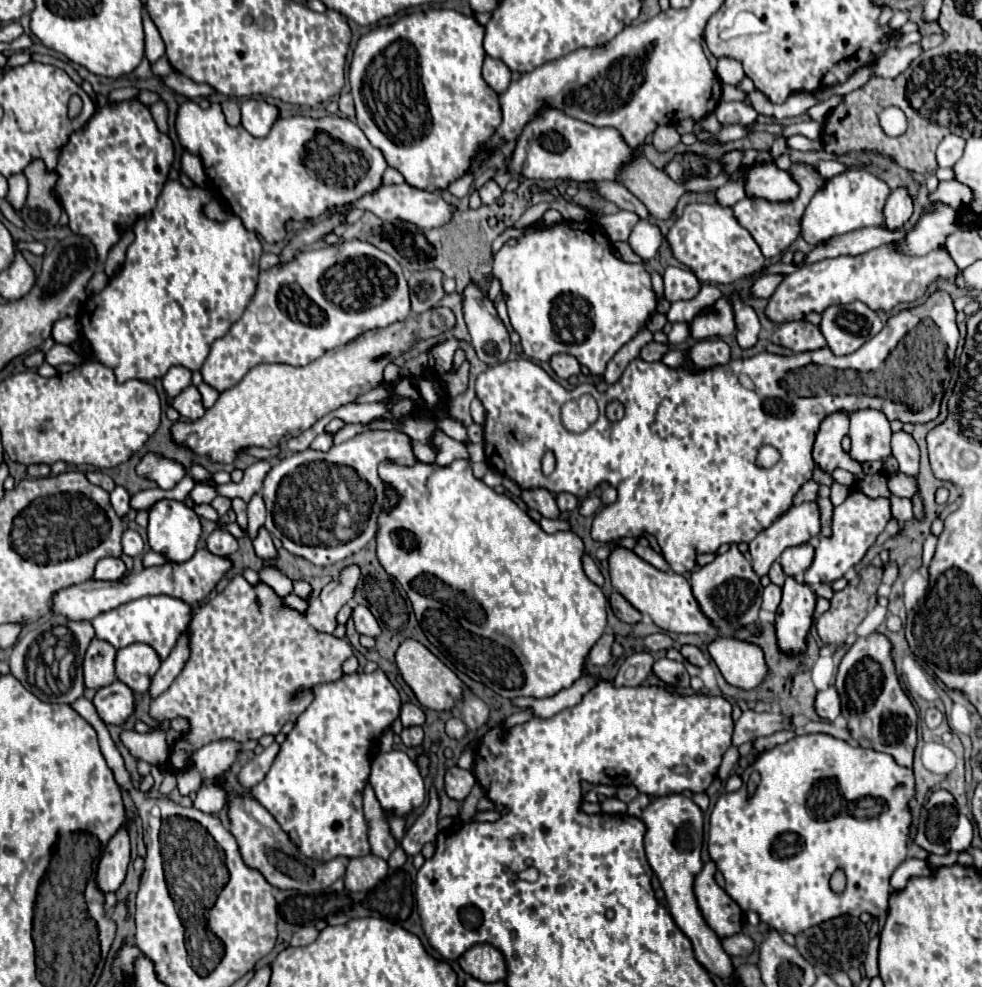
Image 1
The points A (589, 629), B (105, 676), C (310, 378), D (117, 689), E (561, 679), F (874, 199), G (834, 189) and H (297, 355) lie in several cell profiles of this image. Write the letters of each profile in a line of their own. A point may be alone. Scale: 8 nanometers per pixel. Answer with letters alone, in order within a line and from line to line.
A E
B
C
D
F G
H

